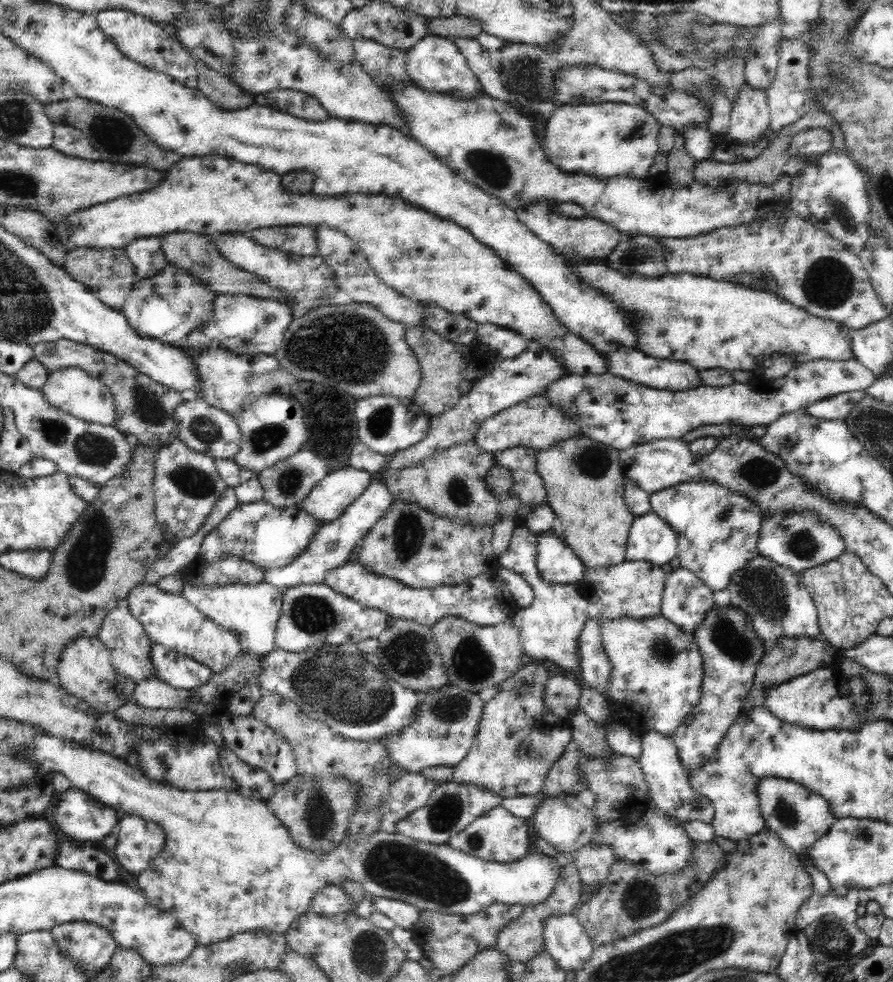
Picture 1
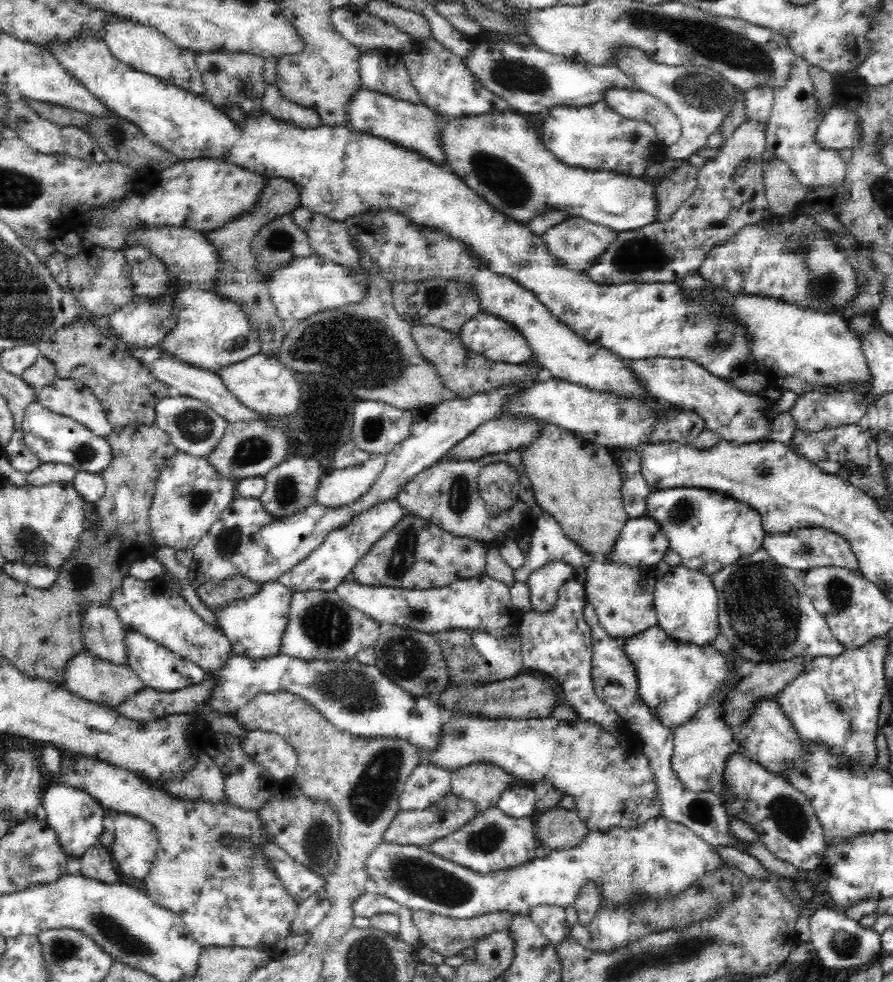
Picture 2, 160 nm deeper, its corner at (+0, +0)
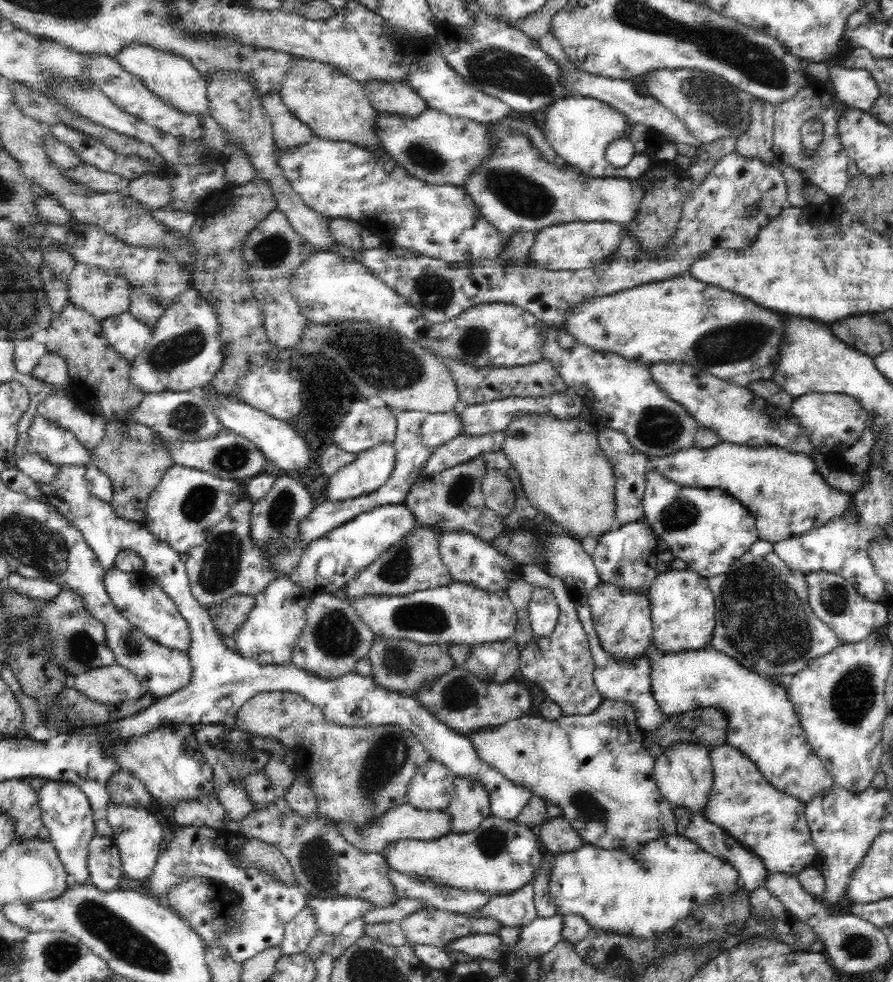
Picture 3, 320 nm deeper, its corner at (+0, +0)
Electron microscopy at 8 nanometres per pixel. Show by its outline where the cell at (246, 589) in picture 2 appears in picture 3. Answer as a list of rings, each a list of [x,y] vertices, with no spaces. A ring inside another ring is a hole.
[[[236,595],[209,608],[216,634],[224,638],[235,638],[251,610],[255,607],[255,596]]]

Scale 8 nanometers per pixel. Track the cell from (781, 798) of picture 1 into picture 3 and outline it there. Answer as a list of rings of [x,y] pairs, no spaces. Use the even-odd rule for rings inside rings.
[[[725,742],[709,751],[712,786],[702,815],[752,851],[764,863],[766,875],[797,875],[810,866],[815,857],[805,806],[798,799],[780,792],[763,778],[758,767],[738,749]]]

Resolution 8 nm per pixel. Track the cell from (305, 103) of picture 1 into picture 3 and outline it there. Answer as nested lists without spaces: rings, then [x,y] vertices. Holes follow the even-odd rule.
[[[270,94],[261,100],[270,117],[275,148],[278,151],[294,152],[312,138],[312,131],[288,111],[279,94]]]

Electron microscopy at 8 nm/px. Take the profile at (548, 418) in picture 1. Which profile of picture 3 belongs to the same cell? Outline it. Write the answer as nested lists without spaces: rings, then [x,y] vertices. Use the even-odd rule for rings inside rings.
[[[496,431],[483,437],[466,437],[462,434],[455,436],[442,446],[438,446],[428,456],[419,474],[416,474],[416,480],[410,484],[408,492],[416,486],[422,486],[432,475],[468,462],[482,452],[500,451],[502,442],[504,442],[504,431]]]

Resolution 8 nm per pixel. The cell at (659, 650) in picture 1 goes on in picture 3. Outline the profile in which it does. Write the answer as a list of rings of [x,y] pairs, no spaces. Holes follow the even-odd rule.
[[[651,645],[646,657],[651,662],[653,698],[656,699],[665,716],[686,712],[686,710],[703,710],[708,707],[720,709],[726,713],[726,721],[728,721],[725,742],[745,754],[758,767],[763,778],[774,788],[798,799],[804,806],[816,795],[831,791],[835,782],[819,756],[813,752],[812,745],[808,742],[799,718],[796,716],[795,706],[792,704],[785,684],[749,671],[727,654],[707,647],[697,651],[664,654]]]

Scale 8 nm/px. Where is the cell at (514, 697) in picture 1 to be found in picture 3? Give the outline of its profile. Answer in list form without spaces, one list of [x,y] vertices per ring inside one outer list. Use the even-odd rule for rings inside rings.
[[[458,778],[454,782],[454,794],[447,808],[452,834],[466,834],[476,830],[483,820],[490,817],[488,793],[484,785],[469,778]]]

